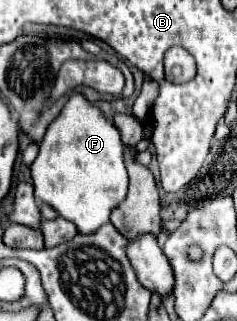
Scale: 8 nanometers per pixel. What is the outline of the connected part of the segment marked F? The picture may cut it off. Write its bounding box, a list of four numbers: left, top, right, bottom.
[30,93,128,233]

